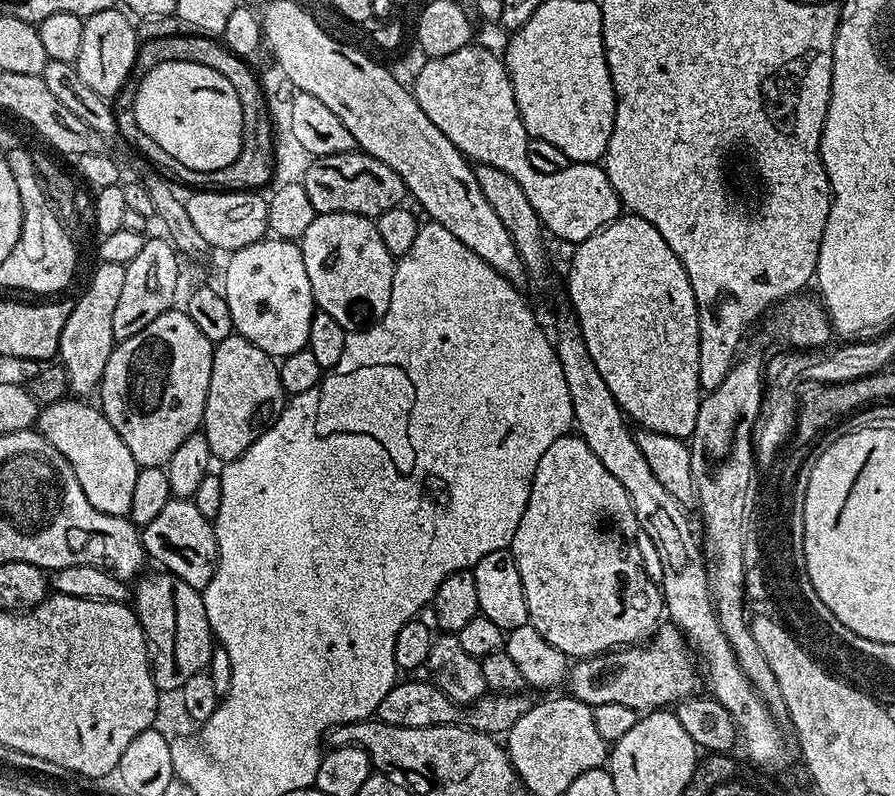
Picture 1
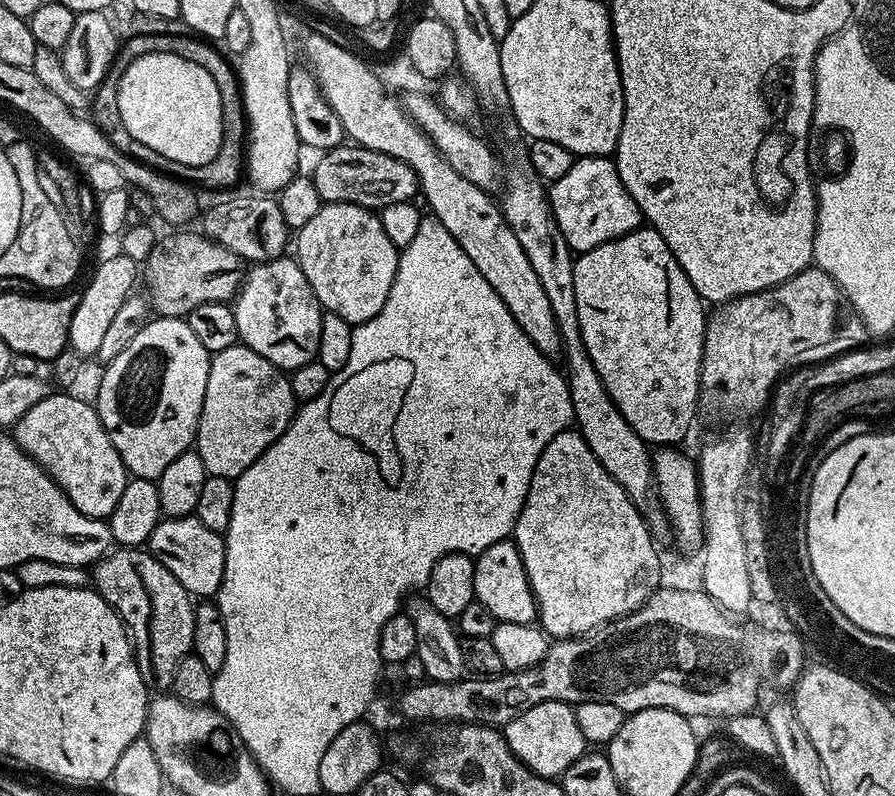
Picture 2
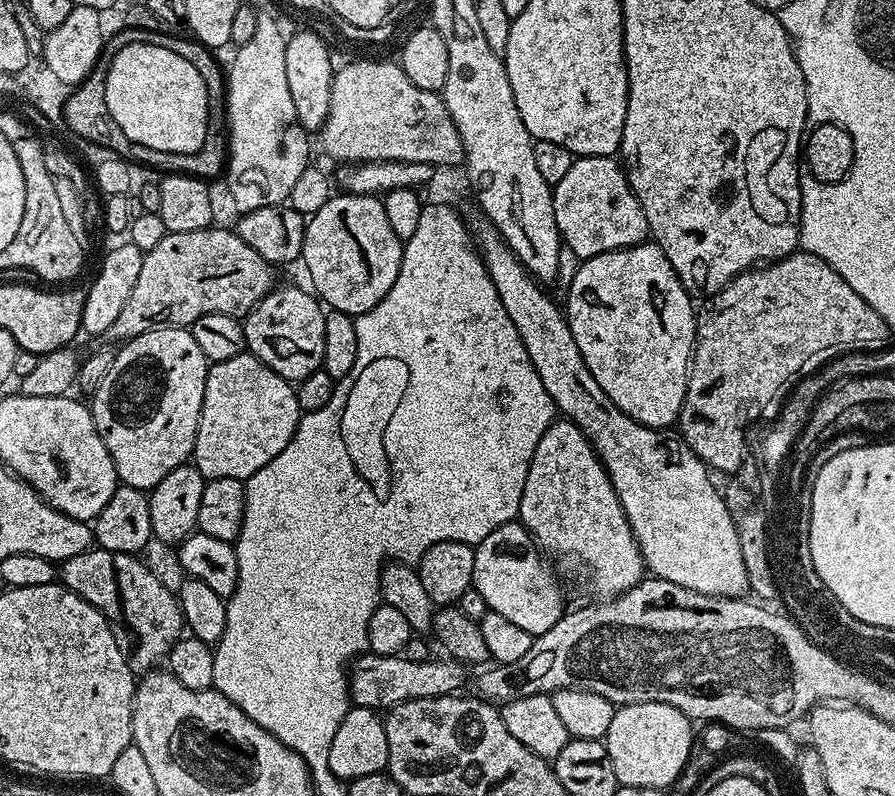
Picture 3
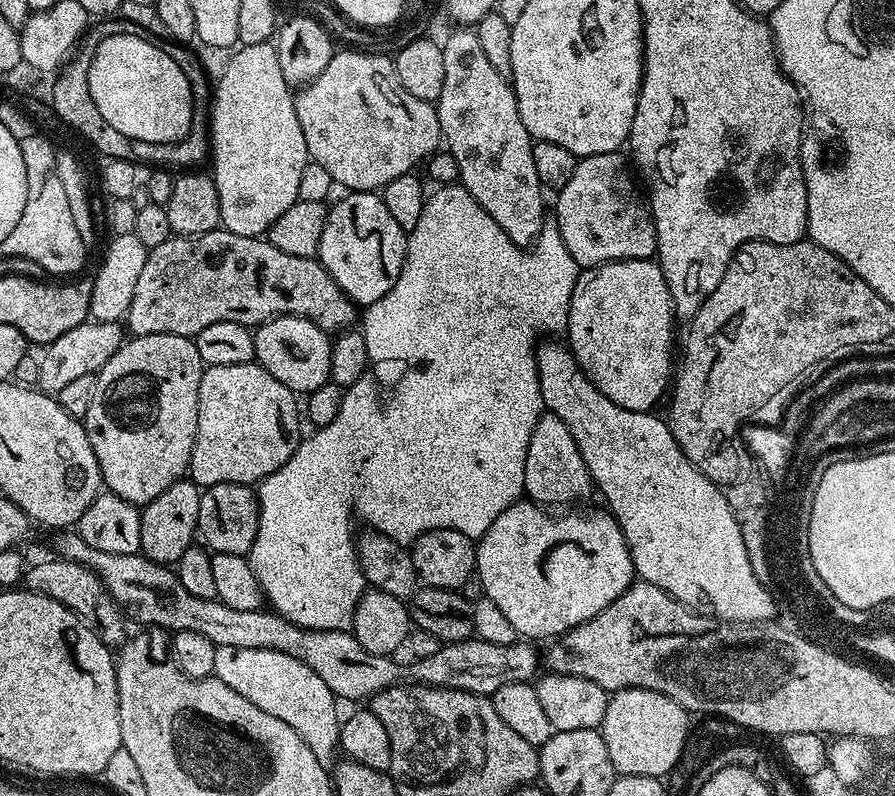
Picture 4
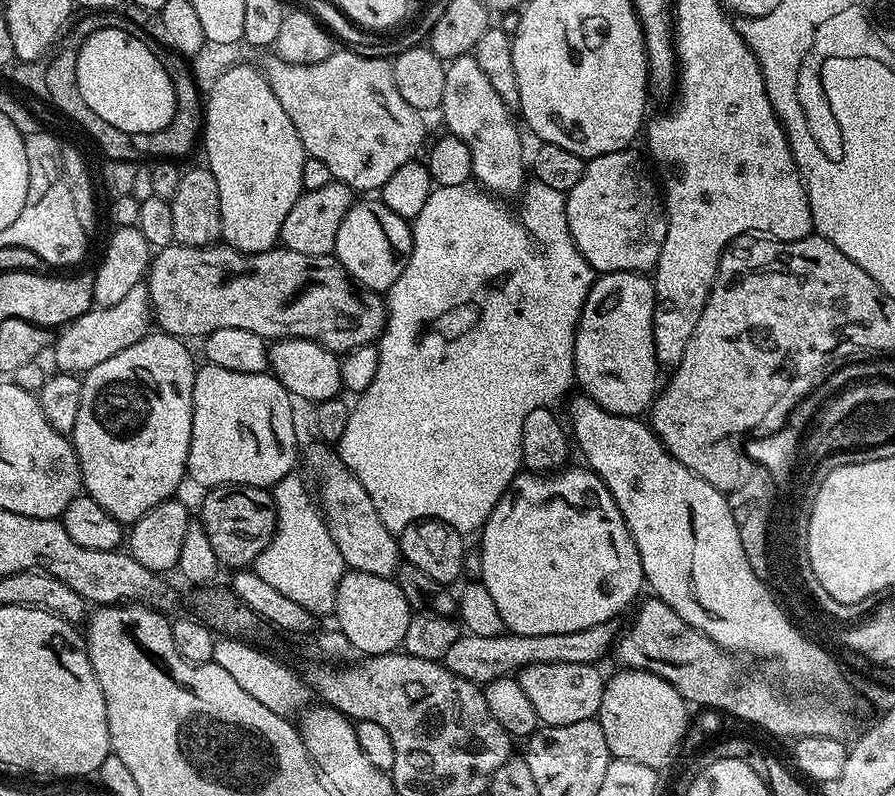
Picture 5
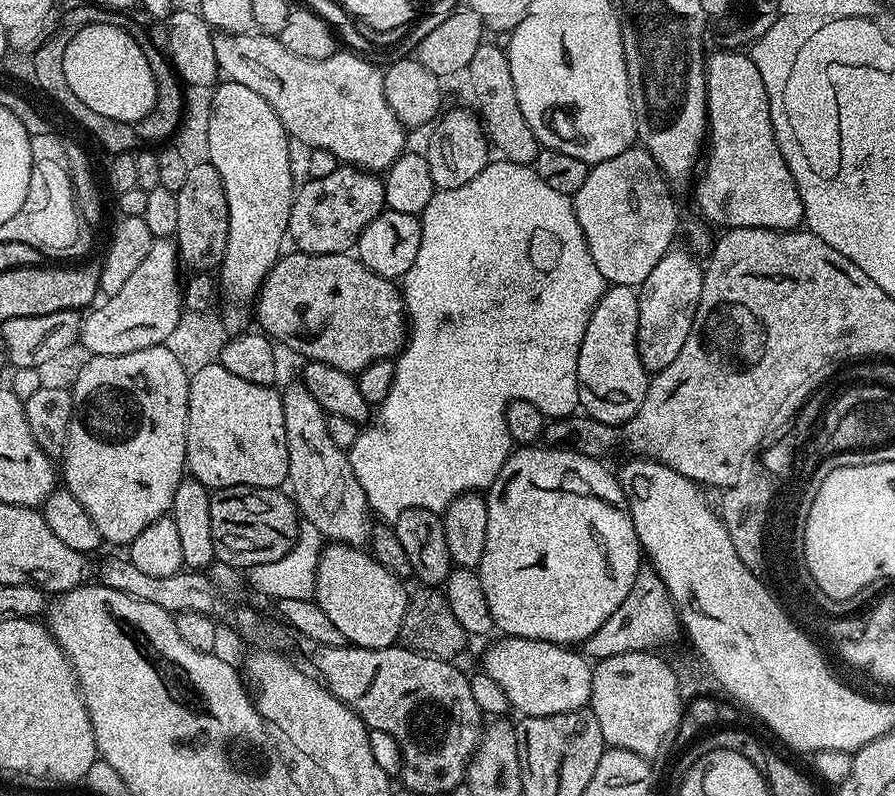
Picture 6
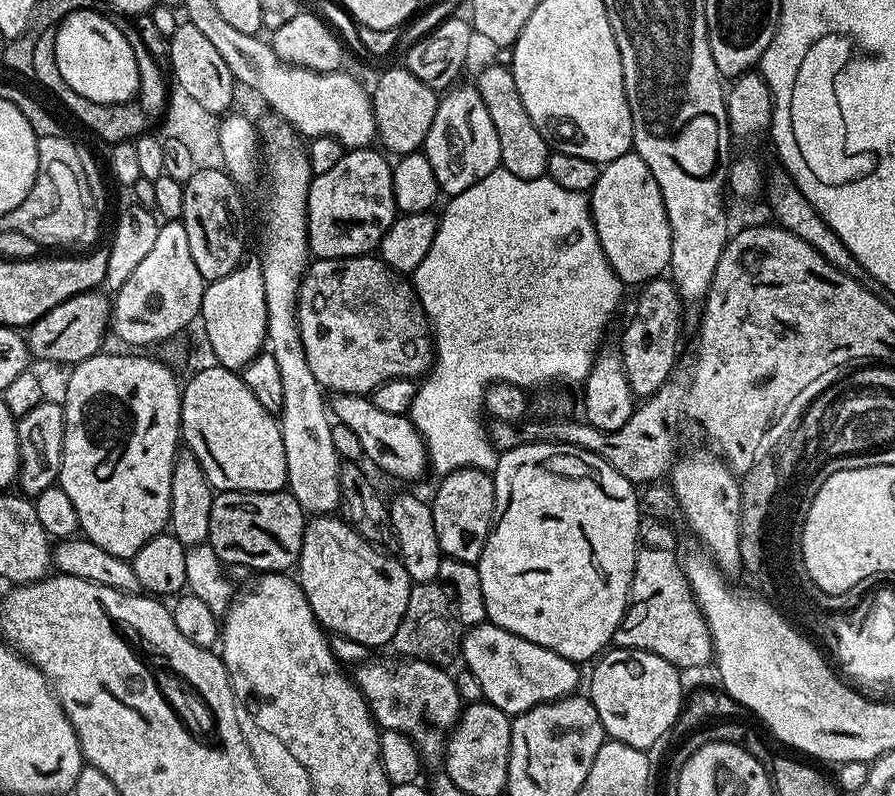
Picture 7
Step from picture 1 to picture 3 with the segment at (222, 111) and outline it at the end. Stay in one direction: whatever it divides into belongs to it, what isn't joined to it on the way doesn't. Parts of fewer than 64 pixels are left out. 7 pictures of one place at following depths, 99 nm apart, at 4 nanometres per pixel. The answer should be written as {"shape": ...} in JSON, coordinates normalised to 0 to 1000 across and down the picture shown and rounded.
{"shape":[[[142,53],[118,80],[118,138],[149,181],[190,193],[217,193],[232,167],[232,114],[226,93],[185,58]]]}

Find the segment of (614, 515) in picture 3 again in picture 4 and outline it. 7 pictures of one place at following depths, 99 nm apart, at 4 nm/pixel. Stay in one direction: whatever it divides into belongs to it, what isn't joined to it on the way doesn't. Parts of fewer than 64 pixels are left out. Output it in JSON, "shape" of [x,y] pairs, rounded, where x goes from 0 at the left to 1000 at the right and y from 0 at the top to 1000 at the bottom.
{"shape":[[[616,520],[601,525],[597,545],[592,545],[592,560],[588,565],[585,616],[589,627],[604,636],[639,636],[642,628],[653,628],[657,622],[663,622],[661,597],[657,593],[655,580],[650,580],[650,570],[646,570],[646,560],[637,540],[632,540],[632,530],[628,530],[628,525]]]}

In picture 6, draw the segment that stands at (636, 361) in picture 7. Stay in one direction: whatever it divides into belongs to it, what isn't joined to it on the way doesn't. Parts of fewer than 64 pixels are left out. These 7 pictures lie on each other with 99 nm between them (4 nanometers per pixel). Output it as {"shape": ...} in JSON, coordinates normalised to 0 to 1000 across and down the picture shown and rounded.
{"shape":[[[747,314],[740,329],[722,344],[722,349],[713,359],[711,373],[713,374],[713,447],[717,450],[717,460],[726,470],[737,467],[753,450],[758,450],[758,443],[766,431],[766,425],[771,425],[771,415],[775,410],[775,394],[780,389],[780,374],[784,374],[784,349],[787,338],[783,328],[778,328],[769,317],[755,317]]]}

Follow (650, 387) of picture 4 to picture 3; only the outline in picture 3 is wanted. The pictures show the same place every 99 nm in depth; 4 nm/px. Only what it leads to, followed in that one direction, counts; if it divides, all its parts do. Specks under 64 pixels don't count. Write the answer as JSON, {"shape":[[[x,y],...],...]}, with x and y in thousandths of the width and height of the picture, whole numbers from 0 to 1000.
{"shape":[[[731,304],[668,319],[647,335],[635,357],[632,396],[637,420],[641,420],[646,440],[650,440],[664,480],[708,530],[723,538],[750,539],[760,526],[769,489],[769,465],[773,461],[773,440],[778,435],[780,392],[777,386],[773,388],[774,373],[762,359],[753,334],[749,334],[749,324]]]}

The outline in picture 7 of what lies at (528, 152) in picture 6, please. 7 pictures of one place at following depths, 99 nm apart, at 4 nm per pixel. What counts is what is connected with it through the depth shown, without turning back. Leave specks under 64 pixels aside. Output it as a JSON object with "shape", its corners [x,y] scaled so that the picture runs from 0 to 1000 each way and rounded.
{"shape":[[[545,78],[545,82],[533,93],[530,109],[543,128],[543,138],[547,138],[547,153],[552,153],[552,163],[556,163],[556,188],[559,205],[570,219],[579,219],[579,224],[596,226],[609,220],[612,214],[615,182],[612,175],[604,168],[601,158],[592,153],[592,143],[588,143],[588,132],[579,119],[579,107],[574,104],[571,85]]]}

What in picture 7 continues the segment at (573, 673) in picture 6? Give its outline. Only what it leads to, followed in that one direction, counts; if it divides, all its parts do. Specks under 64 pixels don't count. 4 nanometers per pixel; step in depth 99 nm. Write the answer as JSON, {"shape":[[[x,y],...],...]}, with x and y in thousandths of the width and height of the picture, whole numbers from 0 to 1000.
{"shape":[[[549,781],[531,784],[517,795],[514,824],[521,843],[534,852],[541,879],[568,901],[581,899],[597,887],[626,879],[647,866],[644,864],[648,859],[645,830],[628,827],[628,822],[619,822],[610,812],[588,807],[588,802],[579,802],[579,796],[570,796],[570,791],[561,791],[561,786]]]}

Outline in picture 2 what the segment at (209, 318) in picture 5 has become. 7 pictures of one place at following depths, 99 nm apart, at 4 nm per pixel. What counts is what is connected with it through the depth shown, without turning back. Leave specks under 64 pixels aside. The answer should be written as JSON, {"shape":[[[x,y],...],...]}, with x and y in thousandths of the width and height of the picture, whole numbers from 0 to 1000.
{"shape":[[[197,289],[193,296],[180,295],[175,300],[172,314],[168,314],[163,335],[165,335],[165,357],[170,361],[168,366],[168,382],[172,388],[174,397],[200,397],[209,398],[212,389],[217,389],[217,384],[226,384],[230,379],[244,379],[249,382],[258,378],[264,368],[268,366],[269,356],[275,345],[274,338],[270,335],[270,328],[257,314],[253,314],[253,309],[241,307],[231,296],[222,290],[210,291],[215,289]]]}

